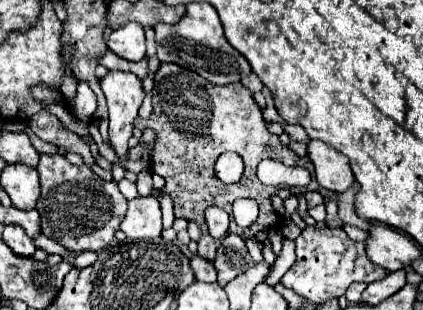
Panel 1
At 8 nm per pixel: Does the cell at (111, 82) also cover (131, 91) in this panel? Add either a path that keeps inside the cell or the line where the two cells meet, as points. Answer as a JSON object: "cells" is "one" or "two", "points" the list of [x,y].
{"cells":"one","points":[[121,91]]}

